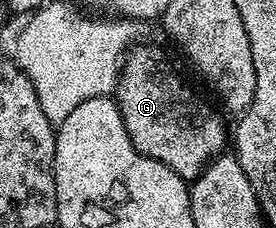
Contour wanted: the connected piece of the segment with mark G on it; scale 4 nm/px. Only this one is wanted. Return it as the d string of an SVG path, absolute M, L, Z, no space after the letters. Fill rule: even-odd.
M133 46L128 52L114 92L126 133L130 133L130 141L134 141L136 149L146 157L162 161L162 165L174 169L178 177L194 181L225 150L224 142L227 139L229 142L230 127L210 104L203 103L180 80L162 48L144 46Z

